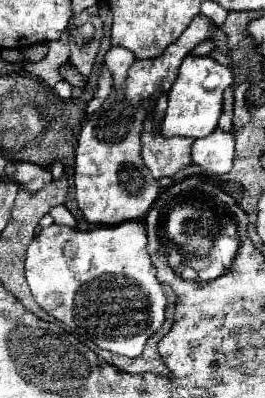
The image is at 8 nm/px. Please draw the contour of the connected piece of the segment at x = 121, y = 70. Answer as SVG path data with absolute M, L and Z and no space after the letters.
M111 47L109 53L105 55L105 63L113 75L113 87L115 89L123 89L125 85L125 77L129 71L129 65L135 61L135 57L125 49L125 47Z

